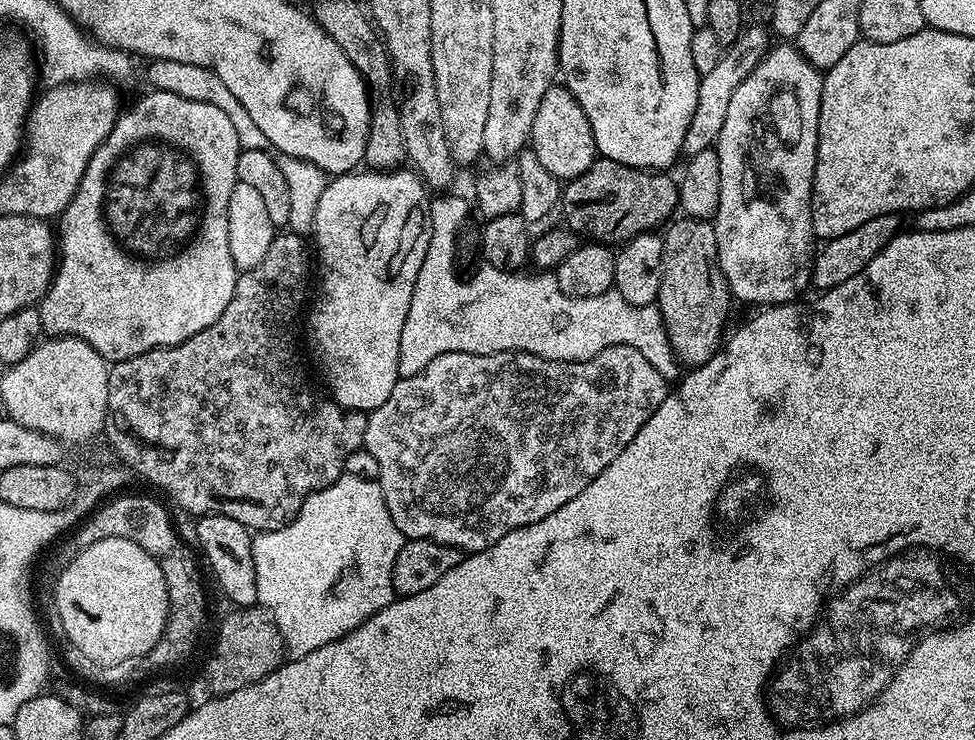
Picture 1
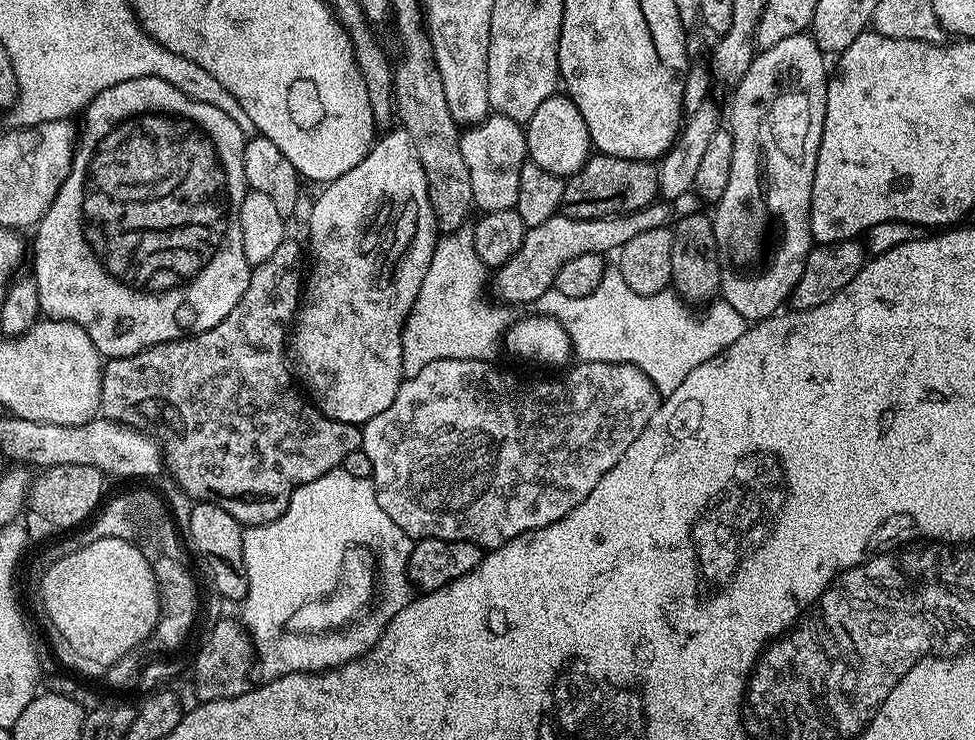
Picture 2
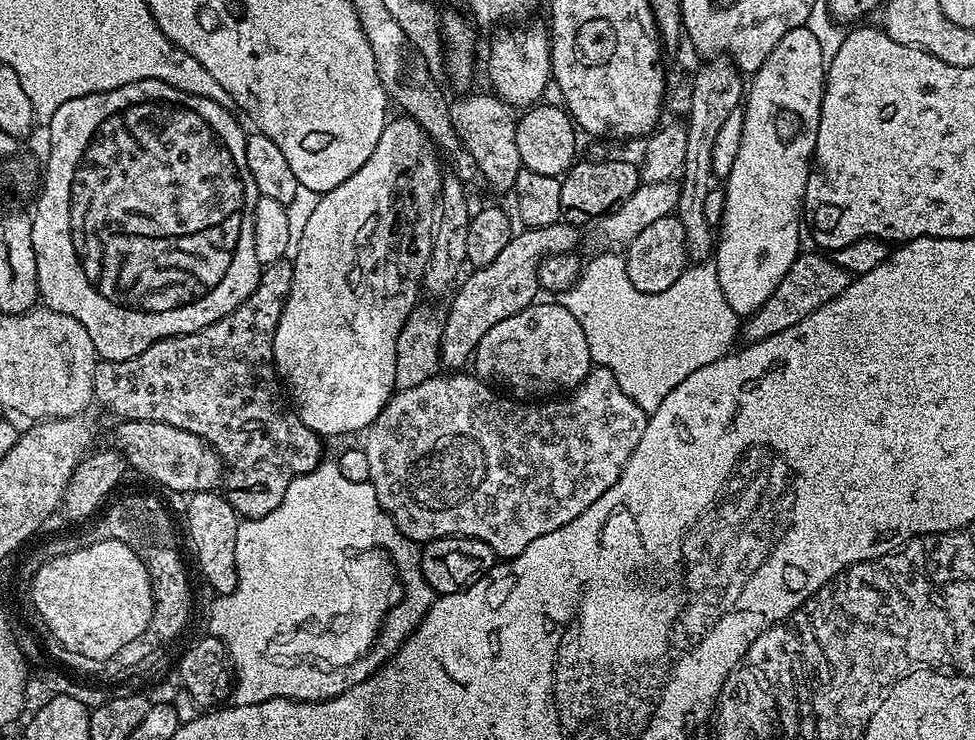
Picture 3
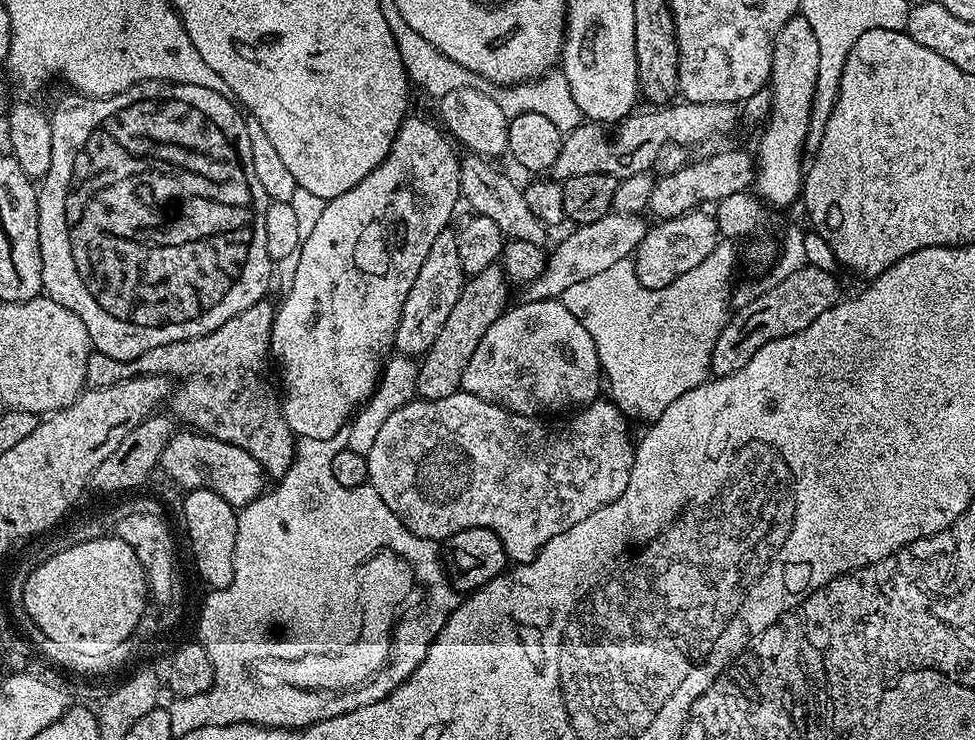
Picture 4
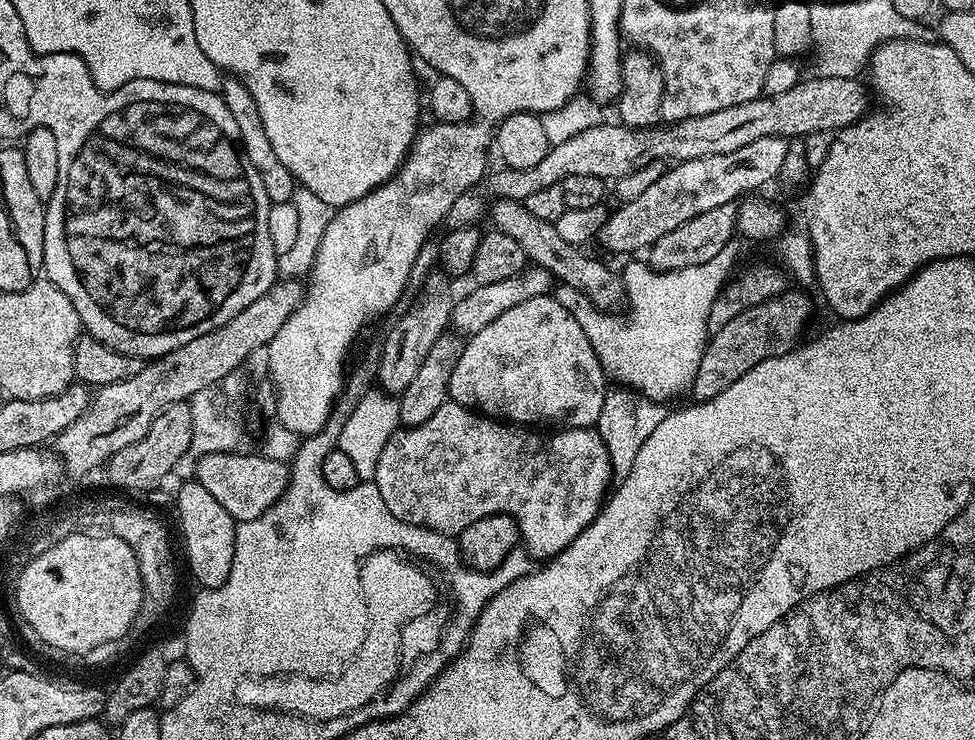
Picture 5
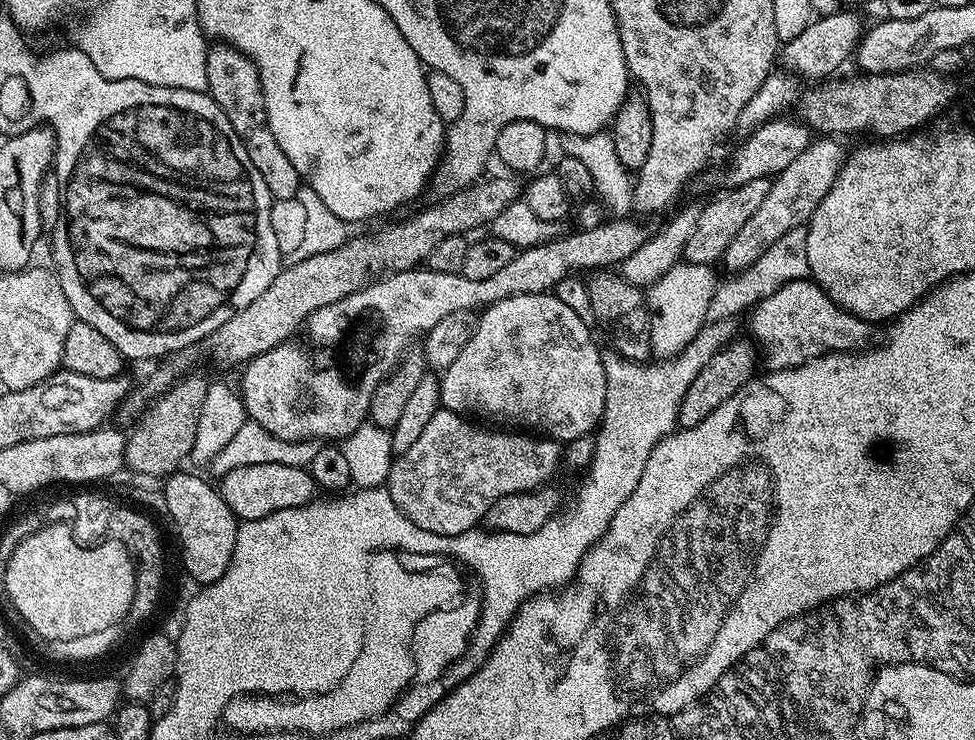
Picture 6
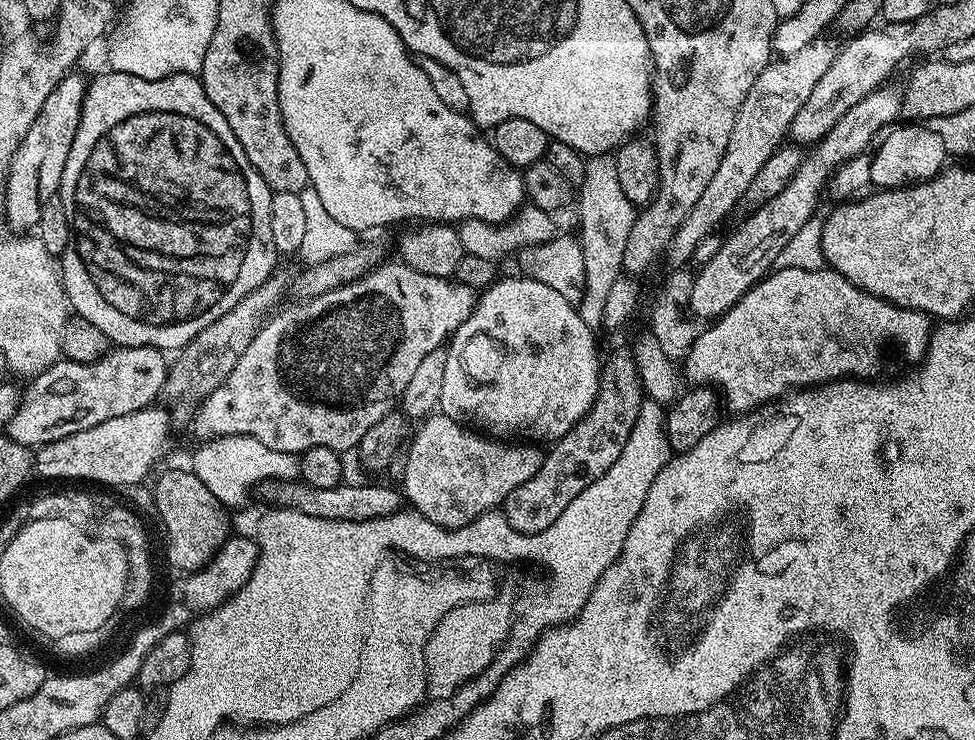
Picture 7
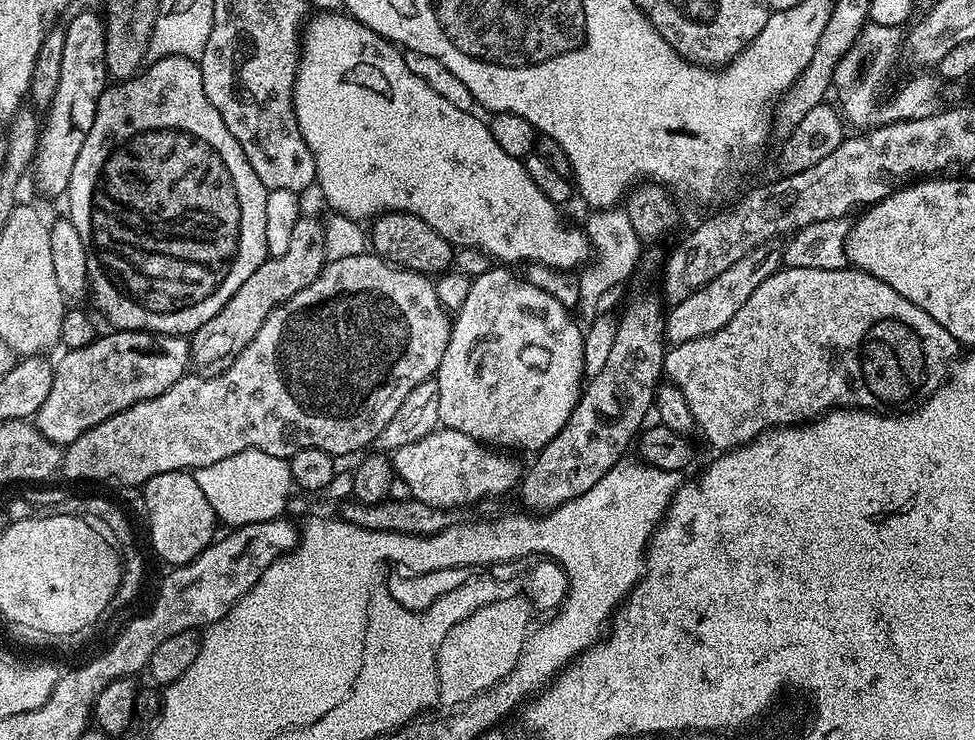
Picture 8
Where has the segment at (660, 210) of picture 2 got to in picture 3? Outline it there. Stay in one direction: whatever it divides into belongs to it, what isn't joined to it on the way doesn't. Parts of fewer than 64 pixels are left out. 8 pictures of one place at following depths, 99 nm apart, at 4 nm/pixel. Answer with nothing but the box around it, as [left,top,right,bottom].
[439,220,579,372]

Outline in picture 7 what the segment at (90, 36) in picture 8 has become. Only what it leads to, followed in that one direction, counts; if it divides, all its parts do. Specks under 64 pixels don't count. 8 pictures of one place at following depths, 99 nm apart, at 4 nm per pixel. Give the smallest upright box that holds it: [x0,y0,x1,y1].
[3,70,88,234]

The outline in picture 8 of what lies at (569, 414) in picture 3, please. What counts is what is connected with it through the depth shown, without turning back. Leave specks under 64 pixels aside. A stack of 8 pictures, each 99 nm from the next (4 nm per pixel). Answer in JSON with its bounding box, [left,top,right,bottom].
[391,427,522,510]

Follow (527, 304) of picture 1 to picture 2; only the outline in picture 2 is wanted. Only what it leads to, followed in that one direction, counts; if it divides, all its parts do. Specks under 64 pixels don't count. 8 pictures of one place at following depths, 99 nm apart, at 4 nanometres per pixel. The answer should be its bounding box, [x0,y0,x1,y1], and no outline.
[402,227,750,397]

